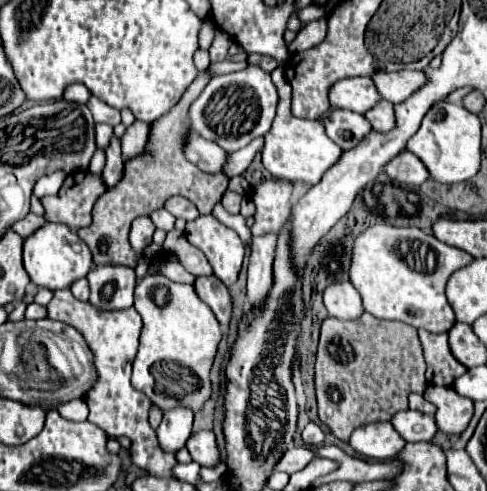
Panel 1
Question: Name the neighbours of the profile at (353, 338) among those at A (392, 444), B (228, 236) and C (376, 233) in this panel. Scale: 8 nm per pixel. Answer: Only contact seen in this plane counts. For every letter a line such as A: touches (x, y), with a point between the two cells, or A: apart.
A: touches (365, 424)
B: apart
C: touches (391, 320)

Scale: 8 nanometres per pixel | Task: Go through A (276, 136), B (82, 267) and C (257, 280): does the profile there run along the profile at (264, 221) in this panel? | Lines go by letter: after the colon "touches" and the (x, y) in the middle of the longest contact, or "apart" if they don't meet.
A: touches (283, 179)
B: apart
C: touches (264, 232)

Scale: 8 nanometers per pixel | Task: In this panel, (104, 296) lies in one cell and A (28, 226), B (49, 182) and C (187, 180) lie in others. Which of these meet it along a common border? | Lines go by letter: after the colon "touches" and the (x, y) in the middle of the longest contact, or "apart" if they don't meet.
A: apart
B: apart
C: touches (114, 265)

